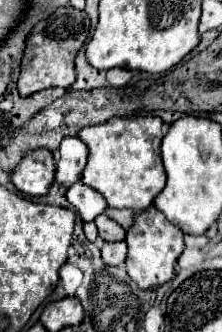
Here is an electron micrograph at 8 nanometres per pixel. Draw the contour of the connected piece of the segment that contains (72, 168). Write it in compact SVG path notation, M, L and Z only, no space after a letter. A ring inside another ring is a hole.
M66 137L66 141L60 143L60 159L56 163L56 181L70 187L80 179L80 173L86 165L88 147L78 137Z

